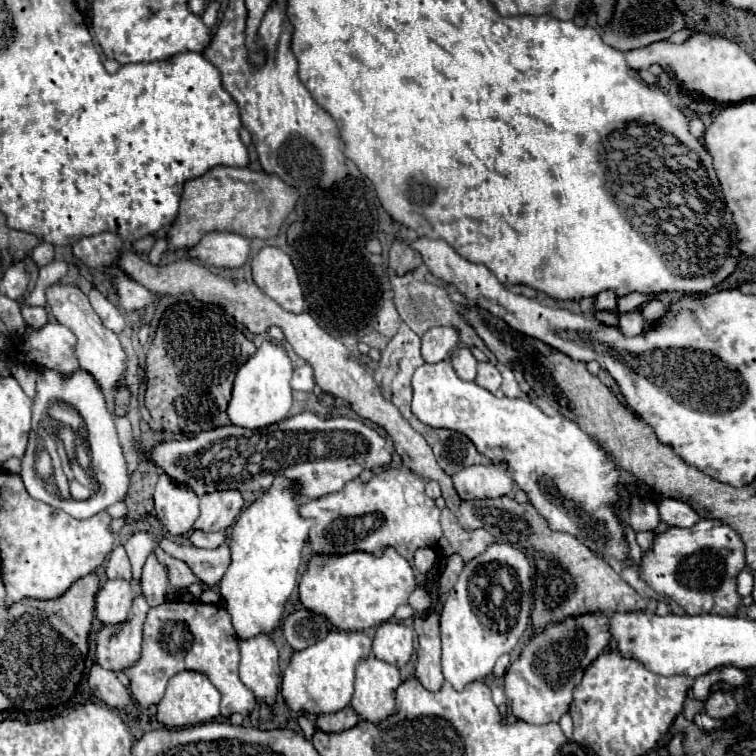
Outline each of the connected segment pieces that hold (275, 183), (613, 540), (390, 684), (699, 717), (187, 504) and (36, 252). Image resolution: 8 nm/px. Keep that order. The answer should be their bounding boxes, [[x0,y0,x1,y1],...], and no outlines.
[[166,166,296,252],[412,358,628,560],[352,658,402,724],[694,712,728,730],[154,474,200,536],[32,242,54,266]]

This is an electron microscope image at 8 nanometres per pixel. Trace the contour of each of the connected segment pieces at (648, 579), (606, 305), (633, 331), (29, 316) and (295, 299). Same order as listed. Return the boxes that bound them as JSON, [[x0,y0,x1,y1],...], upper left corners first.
[[638,518,746,616],[596,290,618,310],[620,310,648,336],[22,304,48,328],[252,246,304,314]]

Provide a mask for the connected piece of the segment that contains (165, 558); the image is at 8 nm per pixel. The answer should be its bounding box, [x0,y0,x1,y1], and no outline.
[152,546,198,588]

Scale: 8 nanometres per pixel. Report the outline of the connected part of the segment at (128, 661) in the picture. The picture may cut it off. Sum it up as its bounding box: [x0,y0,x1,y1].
[96,596,150,672]

